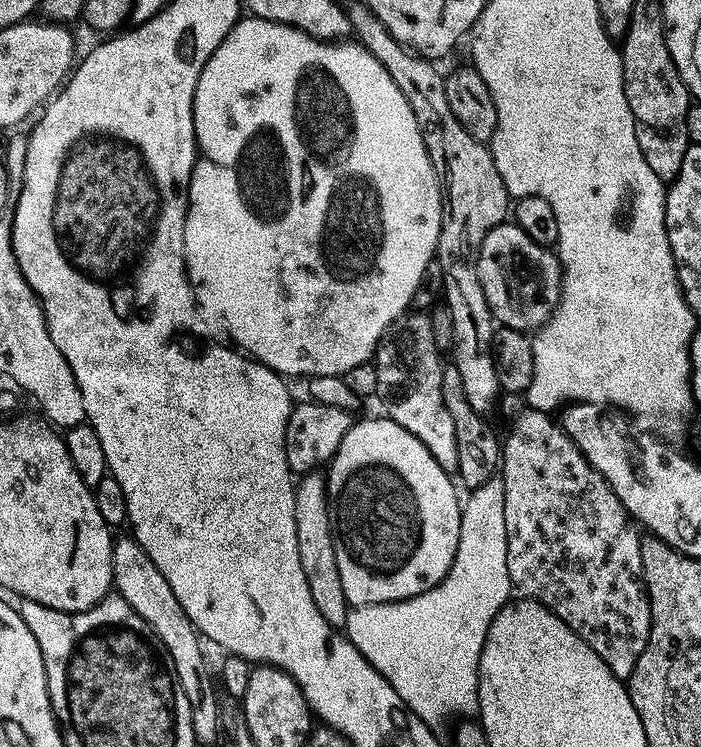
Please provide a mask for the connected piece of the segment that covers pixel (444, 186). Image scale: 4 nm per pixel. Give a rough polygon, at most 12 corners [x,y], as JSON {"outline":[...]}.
{"outline":[[363,6],[355,39],[406,94],[444,192],[438,262],[473,410],[502,396],[482,242],[510,216],[435,63]]}

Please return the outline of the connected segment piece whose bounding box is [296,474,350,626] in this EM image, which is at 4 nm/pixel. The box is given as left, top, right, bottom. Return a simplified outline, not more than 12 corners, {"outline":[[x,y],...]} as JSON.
{"outline":[[309,474],[296,490],[302,566],[329,624],[350,605],[338,574],[328,482]]}

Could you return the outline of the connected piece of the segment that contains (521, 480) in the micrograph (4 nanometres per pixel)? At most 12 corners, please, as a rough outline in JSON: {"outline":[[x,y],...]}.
{"outline":[[563,423],[502,448],[512,587],[627,682],[641,533]]}

